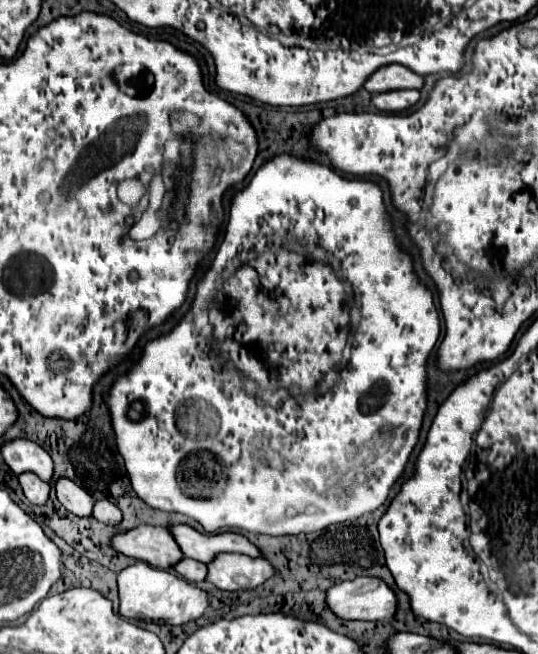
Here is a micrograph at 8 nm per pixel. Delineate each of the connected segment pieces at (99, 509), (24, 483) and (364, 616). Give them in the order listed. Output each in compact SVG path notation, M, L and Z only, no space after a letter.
M97 501L93 505L93 517L101 523L117 525L121 521L121 511L117 511L117 507L111 501Z
M27 471L27 473L19 475L19 483L21 483L21 487L23 487L25 497L27 497L31 503L43 505L43 503L47 501L47 497L49 497L49 483L41 481L37 475L33 475L33 473Z
M355 577L353 581L343 581L327 589L327 605L341 619L361 619L361 621L389 621L397 607L395 593L377 577Z

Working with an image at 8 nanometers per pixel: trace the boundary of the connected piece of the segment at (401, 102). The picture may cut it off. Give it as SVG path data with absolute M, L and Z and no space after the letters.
M395 89L395 91L385 91L377 93L371 97L373 105L381 111L403 111L409 109L419 101L419 91L417 89Z

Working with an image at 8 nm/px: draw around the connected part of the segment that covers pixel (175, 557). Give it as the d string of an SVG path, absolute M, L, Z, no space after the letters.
M139 525L129 531L115 533L111 537L111 547L117 553L145 561L159 569L167 569L183 557L169 531L153 525Z

